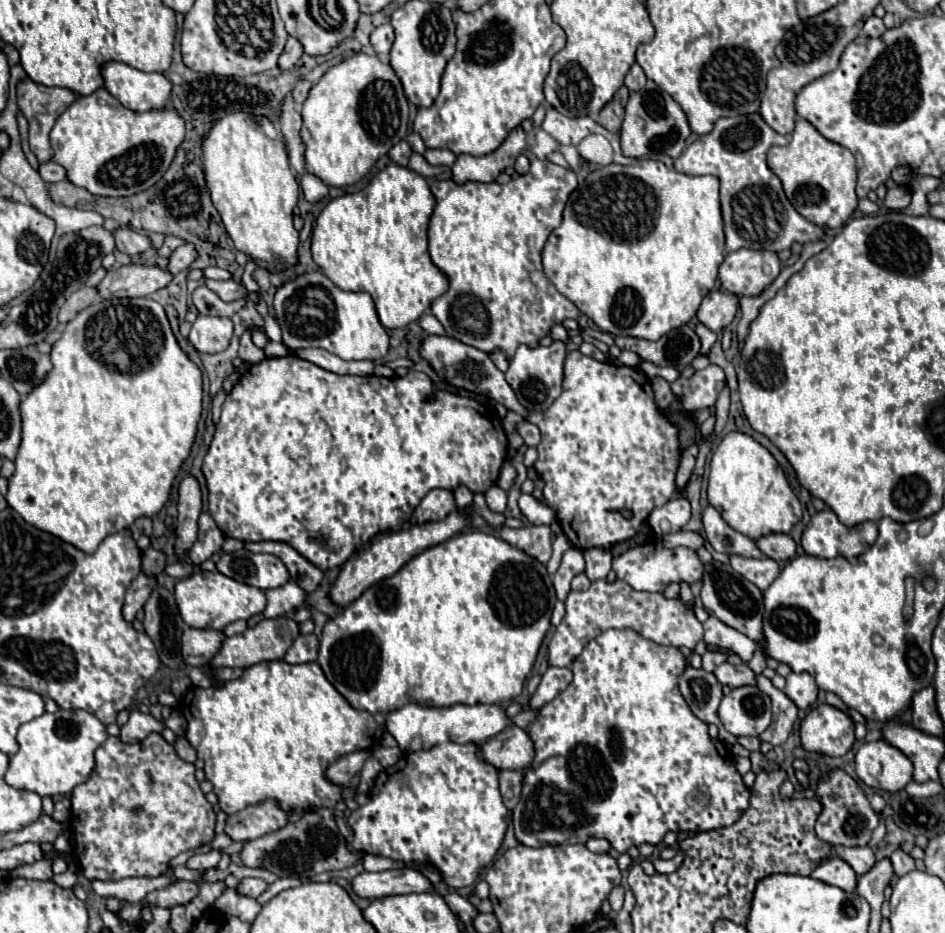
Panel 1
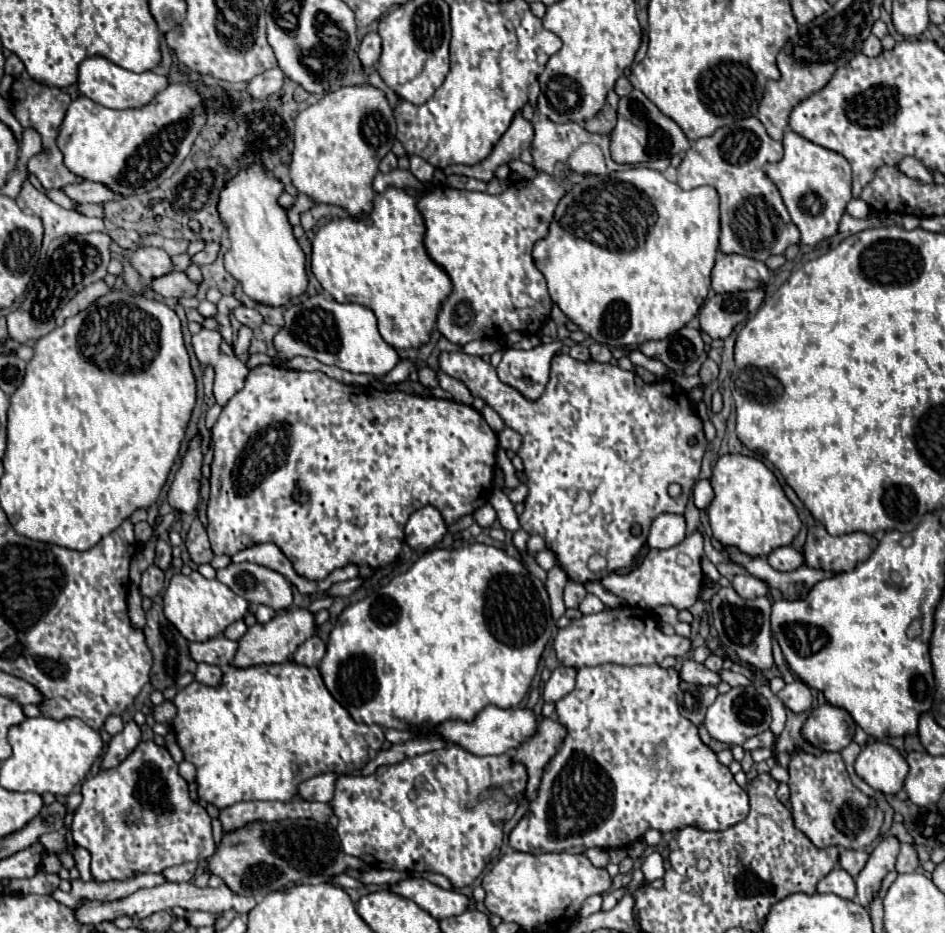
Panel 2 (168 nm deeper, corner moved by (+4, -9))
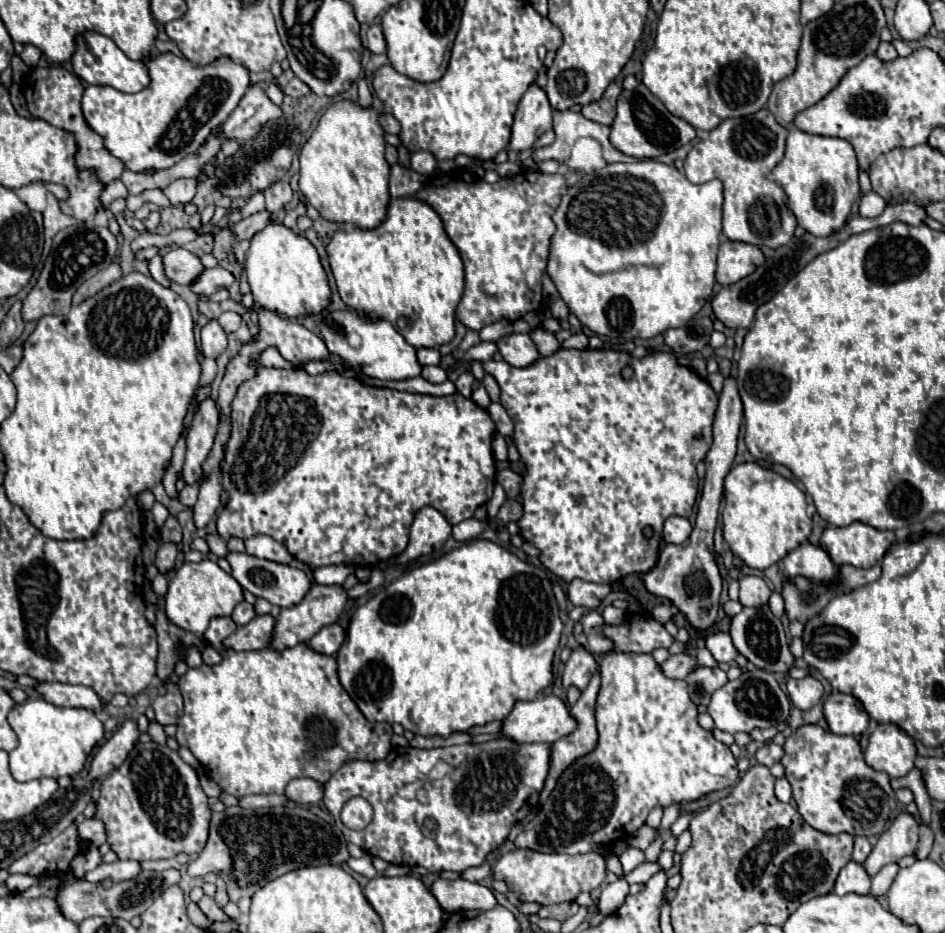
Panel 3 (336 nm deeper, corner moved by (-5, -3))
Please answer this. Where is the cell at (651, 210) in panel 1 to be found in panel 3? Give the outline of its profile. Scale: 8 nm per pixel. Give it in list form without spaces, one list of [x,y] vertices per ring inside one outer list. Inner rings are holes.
[[[654,159],[634,161],[634,163],[610,163],[600,171],[592,171],[590,175],[584,175],[576,185],[568,187],[568,193],[562,197],[552,219],[556,223],[556,233],[552,235],[552,245],[550,245],[548,275],[556,285],[560,297],[564,299],[568,309],[580,319],[580,323],[598,335],[606,335],[610,341],[626,343],[632,339],[652,339],[670,327],[682,327],[704,307],[704,303],[712,295],[716,253],[722,233],[722,183],[718,179],[712,179],[702,185],[694,185],[676,167],[664,165]]]

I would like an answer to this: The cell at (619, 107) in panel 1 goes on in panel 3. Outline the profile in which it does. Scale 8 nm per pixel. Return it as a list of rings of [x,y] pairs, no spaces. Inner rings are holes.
[[[610,83],[604,91],[604,95],[596,101],[596,103],[588,103],[582,107],[582,115],[590,121],[602,123],[602,125],[610,125],[614,121],[616,115],[616,99],[620,95],[620,85]]]

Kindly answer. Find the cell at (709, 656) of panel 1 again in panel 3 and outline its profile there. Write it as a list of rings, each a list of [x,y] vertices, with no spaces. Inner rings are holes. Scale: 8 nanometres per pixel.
[[[716,633],[712,635],[708,641],[706,641],[706,649],[712,653],[712,657],[718,661],[718,663],[732,663],[738,655],[732,639],[730,639],[730,633]]]

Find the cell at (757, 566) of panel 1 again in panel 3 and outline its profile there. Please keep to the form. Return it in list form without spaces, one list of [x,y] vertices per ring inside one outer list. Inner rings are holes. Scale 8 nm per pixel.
[[[742,577],[740,579],[740,603],[744,607],[762,607],[768,603],[770,597],[770,589],[764,583],[764,579],[760,577]]]

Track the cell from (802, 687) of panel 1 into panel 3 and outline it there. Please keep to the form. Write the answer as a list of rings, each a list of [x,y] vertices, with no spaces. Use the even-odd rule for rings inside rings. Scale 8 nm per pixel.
[[[808,675],[804,679],[788,679],[788,693],[798,709],[810,709],[822,699],[824,687],[816,677]]]

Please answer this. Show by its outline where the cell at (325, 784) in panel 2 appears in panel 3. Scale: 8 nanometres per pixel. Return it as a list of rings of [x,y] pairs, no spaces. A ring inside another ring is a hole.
[[[292,779],[284,789],[284,797],[300,805],[314,805],[322,799],[322,785],[314,779]]]

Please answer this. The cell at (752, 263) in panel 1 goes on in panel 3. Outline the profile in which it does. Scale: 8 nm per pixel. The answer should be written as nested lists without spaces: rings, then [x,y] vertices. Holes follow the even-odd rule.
[[[724,239],[718,251],[716,281],[720,285],[732,285],[750,275],[758,265],[764,263],[764,255],[756,245]]]

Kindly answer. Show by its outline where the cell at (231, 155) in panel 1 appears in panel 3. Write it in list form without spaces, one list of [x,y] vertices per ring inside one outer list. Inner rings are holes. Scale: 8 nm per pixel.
[[[270,221],[252,237],[244,269],[248,273],[254,301],[268,311],[286,315],[290,319],[304,319],[308,315],[322,313],[330,305],[332,291],[314,245],[306,237],[298,237],[282,223]]]

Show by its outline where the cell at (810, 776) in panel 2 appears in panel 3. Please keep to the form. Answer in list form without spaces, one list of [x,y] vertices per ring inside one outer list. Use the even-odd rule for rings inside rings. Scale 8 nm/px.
[[[802,725],[786,737],[782,745],[784,777],[792,785],[792,797],[798,813],[808,825],[822,833],[850,833],[850,835],[880,835],[890,819],[890,777],[868,767],[860,753],[860,745],[852,735],[834,735],[820,725]]]

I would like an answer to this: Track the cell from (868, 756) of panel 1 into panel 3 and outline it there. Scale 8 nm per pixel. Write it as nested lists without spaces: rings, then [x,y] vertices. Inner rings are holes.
[[[878,723],[868,737],[864,759],[876,771],[888,773],[892,779],[904,777],[916,759],[914,739],[894,723]]]

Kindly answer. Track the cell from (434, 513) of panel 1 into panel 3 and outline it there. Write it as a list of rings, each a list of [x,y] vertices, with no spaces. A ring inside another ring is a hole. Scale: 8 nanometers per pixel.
[[[422,507],[414,517],[408,547],[396,557],[394,565],[408,565],[418,557],[430,555],[432,551],[440,549],[450,537],[450,531],[452,527],[440,511],[436,511],[434,507]]]

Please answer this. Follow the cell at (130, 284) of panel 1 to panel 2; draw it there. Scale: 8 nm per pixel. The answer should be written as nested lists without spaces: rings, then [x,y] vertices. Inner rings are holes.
[[[167,273],[159,279],[151,279],[149,289],[159,293],[161,297],[193,297],[197,293],[197,285],[189,281],[185,273]]]

